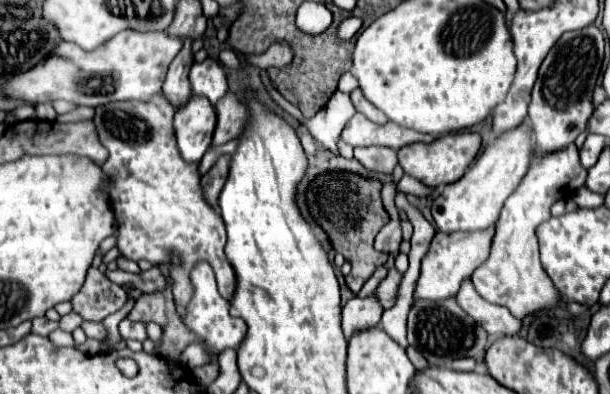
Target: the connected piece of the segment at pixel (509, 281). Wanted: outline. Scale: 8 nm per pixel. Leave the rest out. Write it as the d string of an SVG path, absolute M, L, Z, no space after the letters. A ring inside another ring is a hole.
M574 144L542 158L532 156L528 174L504 202L502 214L496 222L496 236L492 242L490 258L472 274L472 282L484 300L506 306L516 318L552 310L564 302L564 296L556 290L538 260L536 228L552 216L550 208L554 202L570 198L580 186L584 186L586 174L588 170L584 170L584 166L580 164L578 148Z

